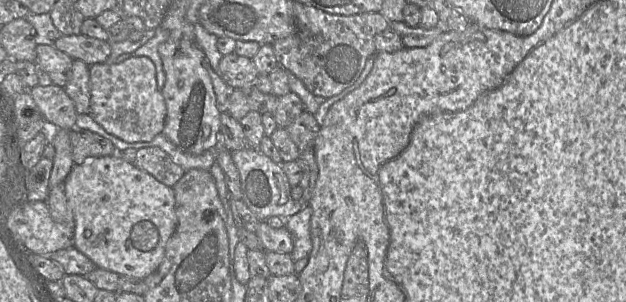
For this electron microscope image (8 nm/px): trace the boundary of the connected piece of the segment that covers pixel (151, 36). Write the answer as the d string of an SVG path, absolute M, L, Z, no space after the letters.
M158 27L156 30L145 30L144 36L141 39L142 45L132 53L121 54L115 61L115 63L121 63L131 57L148 57L155 65L156 68L156 81L159 90L162 90L166 76L163 69L162 59L158 52L160 44L165 42L169 37L169 31Z

